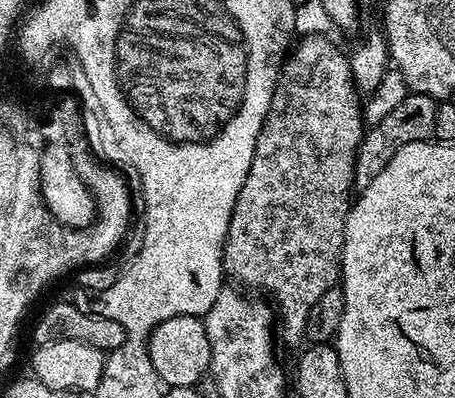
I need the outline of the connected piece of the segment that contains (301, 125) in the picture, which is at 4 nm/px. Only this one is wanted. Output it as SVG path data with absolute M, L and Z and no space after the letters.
M328 34L304 36L288 52L287 58L281 65L281 74L277 77L277 88L273 91L271 105L267 109L267 117L261 126L259 137L255 141L255 153L251 161L251 169L247 173L247 181L243 181L243 189L239 189L239 197L235 201L235 209L231 213L231 221L225 238L225 254L223 267L238 279L236 282L254 283L257 287L266 287L273 294L272 302L275 304L276 314L279 316L279 339L285 343L302 342L305 339L307 325L307 313L323 293L327 293L333 287L338 286L341 277L341 254L343 253L343 241L345 240L345 222L349 216L351 206L351 194L349 190L355 187L355 168L357 166L357 150L367 130L367 123L361 120L361 103L357 100L359 88L353 82L353 70L349 64L349 55L341 52L335 44L329 40Z

